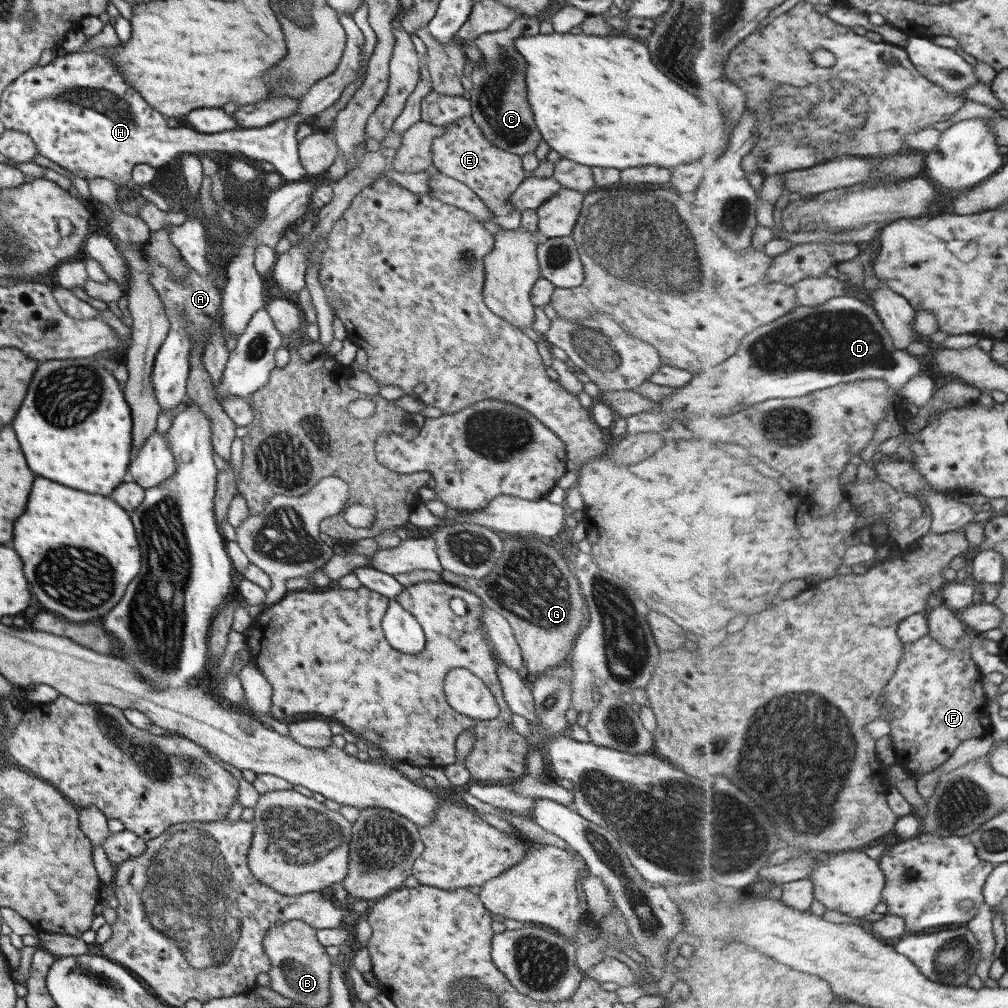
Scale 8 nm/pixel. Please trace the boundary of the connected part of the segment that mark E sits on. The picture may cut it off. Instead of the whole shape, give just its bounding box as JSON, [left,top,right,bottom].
[433,116,528,230]

